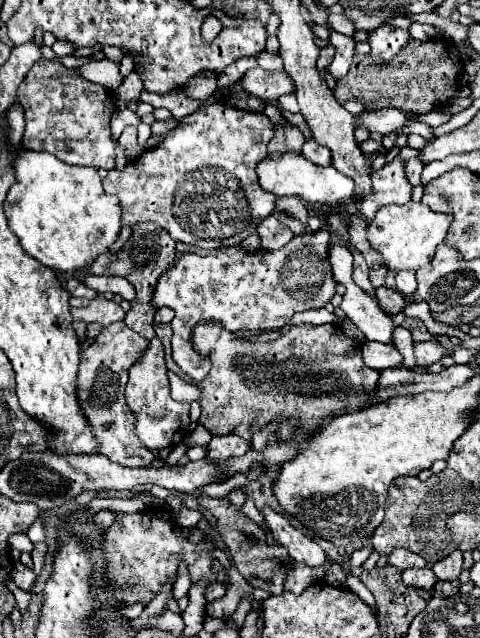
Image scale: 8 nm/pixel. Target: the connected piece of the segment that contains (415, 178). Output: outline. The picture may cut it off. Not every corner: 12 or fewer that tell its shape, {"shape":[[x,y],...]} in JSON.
{"shape":[[419,159],[405,163],[407,179],[413,187],[421,185],[423,163]]}

